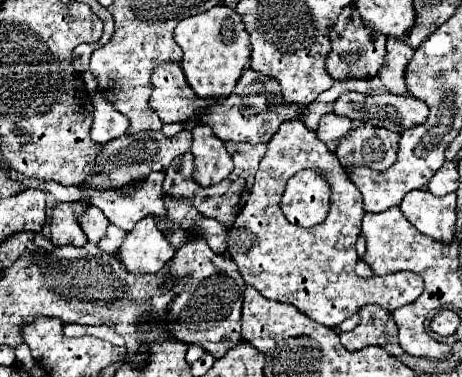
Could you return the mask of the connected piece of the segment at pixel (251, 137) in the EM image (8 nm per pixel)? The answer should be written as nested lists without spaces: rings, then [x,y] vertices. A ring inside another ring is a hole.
[[[246,69],[236,83],[236,93],[232,93],[224,103],[214,103],[204,109],[204,119],[186,121],[186,129],[206,123],[214,129],[214,135],[222,141],[240,141],[240,143],[268,143],[270,137],[278,131],[282,121],[302,119],[308,107],[286,107],[282,103],[282,89],[276,79],[266,79],[252,69]]]

